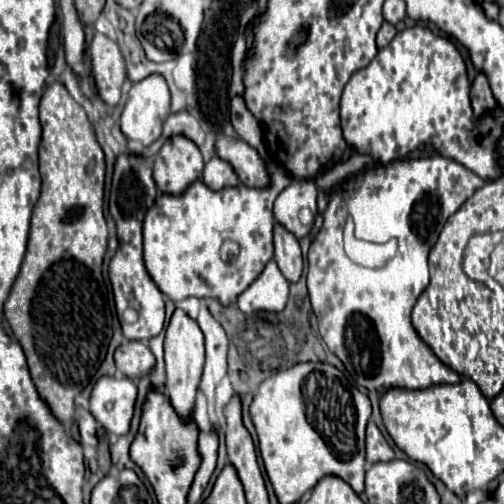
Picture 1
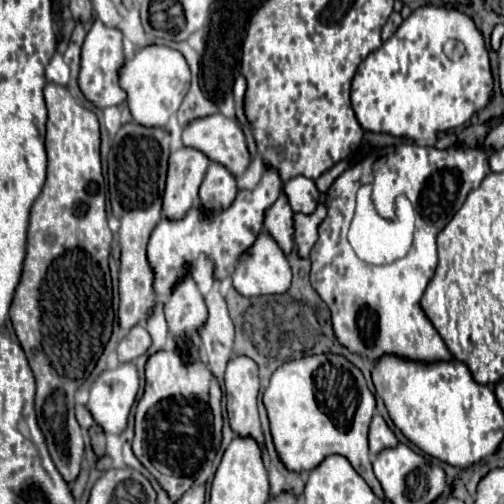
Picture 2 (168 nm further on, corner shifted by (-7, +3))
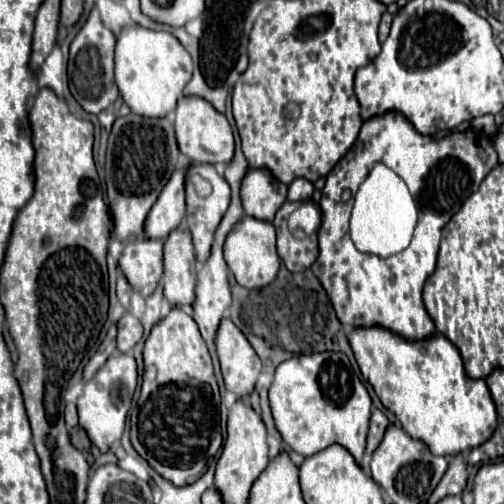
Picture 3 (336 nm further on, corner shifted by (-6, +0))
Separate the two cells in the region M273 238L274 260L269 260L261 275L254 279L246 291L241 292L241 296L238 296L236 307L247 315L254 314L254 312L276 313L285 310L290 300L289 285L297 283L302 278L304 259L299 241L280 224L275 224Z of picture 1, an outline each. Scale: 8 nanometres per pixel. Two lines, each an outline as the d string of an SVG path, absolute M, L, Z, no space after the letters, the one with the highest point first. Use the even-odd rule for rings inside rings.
M275 224L273 231L274 260L289 283L297 283L303 275L303 255L299 241L290 231Z
M269 260L261 275L238 296L236 307L247 315L282 312L290 300L289 285L275 260Z

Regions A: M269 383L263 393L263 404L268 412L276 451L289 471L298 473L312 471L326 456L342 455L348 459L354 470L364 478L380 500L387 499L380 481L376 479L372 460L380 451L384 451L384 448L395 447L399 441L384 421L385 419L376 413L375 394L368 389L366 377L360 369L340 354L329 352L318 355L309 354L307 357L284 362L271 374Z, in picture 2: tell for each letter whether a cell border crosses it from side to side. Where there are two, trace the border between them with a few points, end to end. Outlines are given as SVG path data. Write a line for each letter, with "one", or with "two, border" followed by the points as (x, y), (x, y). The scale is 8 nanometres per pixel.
A: two, border (375, 411), (372, 414), (367, 435), (368, 454), (372, 459)

